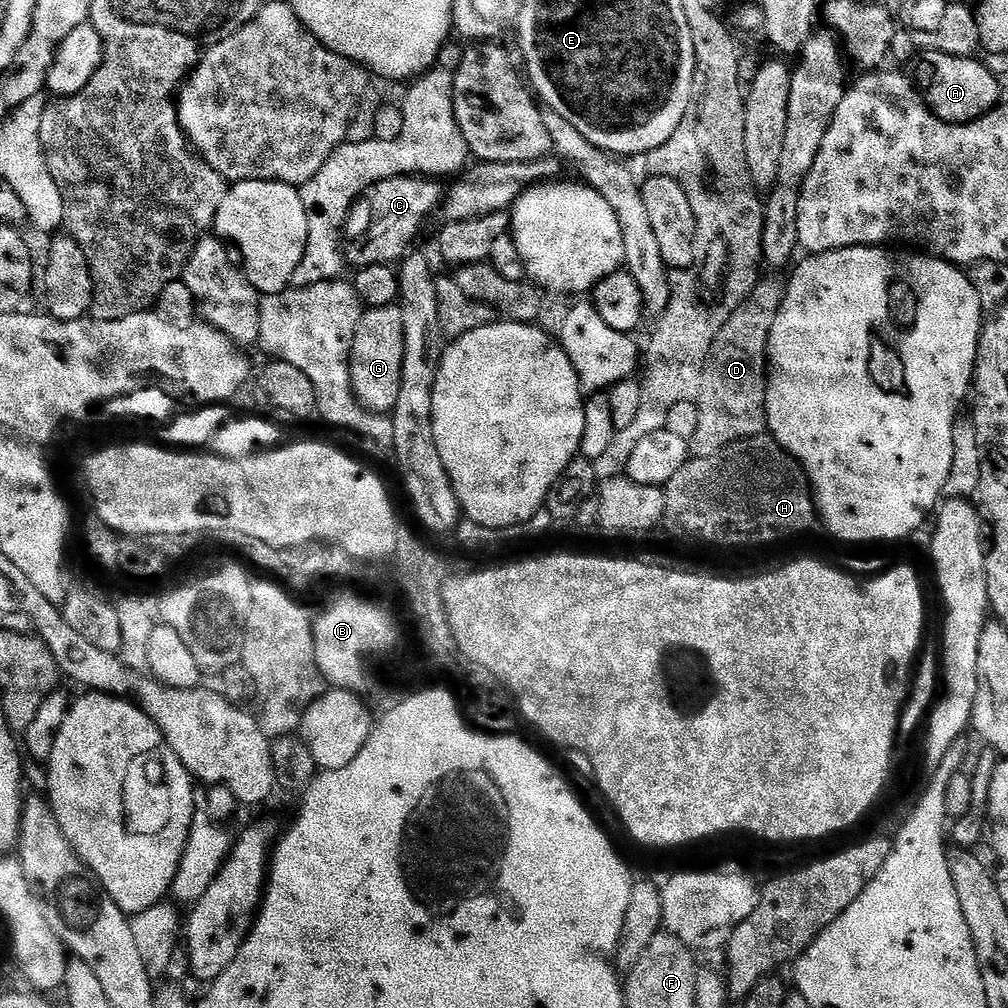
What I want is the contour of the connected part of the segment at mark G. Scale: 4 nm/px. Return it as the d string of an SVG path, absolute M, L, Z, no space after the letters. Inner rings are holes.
M399 303L381 308L368 308L361 315L358 330L354 334L350 378L354 394L363 408L370 412L392 412L402 381L402 354L405 350L402 310Z

